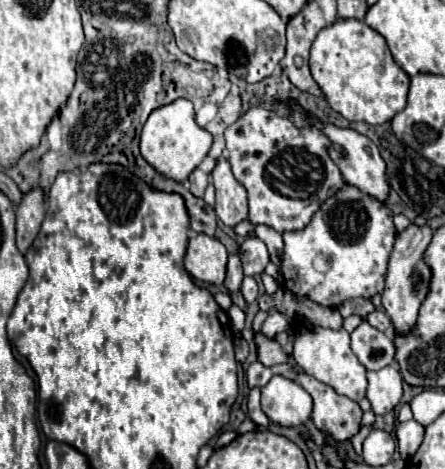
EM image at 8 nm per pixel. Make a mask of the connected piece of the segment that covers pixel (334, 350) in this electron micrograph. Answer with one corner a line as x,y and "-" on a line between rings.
304,325
296,331
294,339
294,361
304,369
304,373
314,379
330,385
336,393
350,397
352,401
360,401
366,397
366,367
358,361
358,357
350,349
350,335
342,331
330,331
324,327

